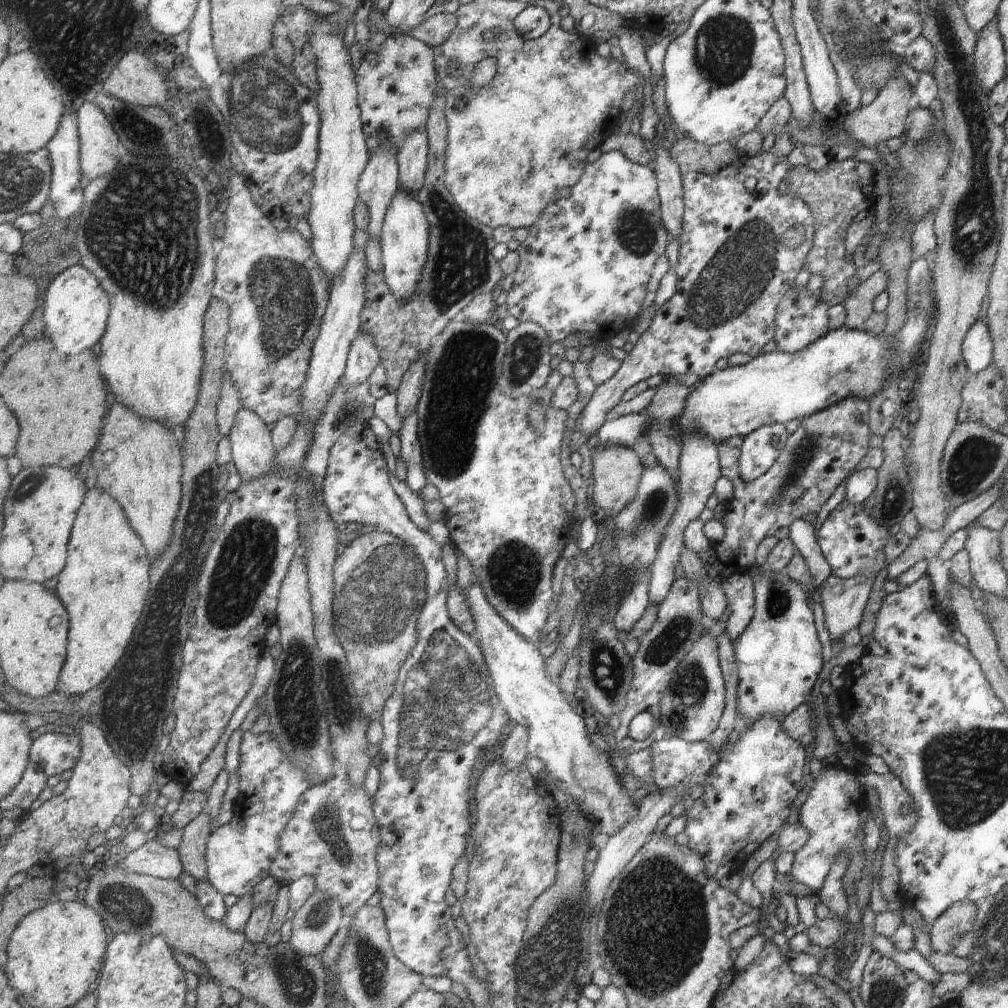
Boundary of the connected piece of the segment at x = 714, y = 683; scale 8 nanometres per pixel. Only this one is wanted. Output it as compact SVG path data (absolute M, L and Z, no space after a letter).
M708 629L701 632L701 638L675 670L671 686L661 698L661 724L666 734L691 743L706 741L709 734L717 728L717 720L725 707L724 682L718 666L718 645L716 638L709 633Z

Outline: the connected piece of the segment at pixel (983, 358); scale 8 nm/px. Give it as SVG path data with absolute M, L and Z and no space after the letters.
M982 316L973 322L969 332L965 334L961 351L965 367L971 375L979 374L992 364L992 343Z

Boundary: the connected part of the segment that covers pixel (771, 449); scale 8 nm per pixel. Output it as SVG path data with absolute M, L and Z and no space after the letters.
M780 423L759 426L743 437L737 468L744 482L762 476L781 454L787 432Z

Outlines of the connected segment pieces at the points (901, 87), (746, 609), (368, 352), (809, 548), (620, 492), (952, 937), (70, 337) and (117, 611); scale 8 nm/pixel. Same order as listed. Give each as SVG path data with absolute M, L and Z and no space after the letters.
M900 74L891 76L869 106L858 107L854 112L844 116L841 128L849 135L853 134L852 138L862 143L863 147L873 149L877 142L887 141L903 134L903 122L907 112L910 112L913 100L911 86L905 78Z
M746 572L727 576L720 583L727 607L731 610L725 622L725 636L733 641L749 624L753 616L753 592Z
M360 332L350 350L346 374L342 378L342 383L353 388L353 386L367 382L369 376L373 374L373 370L380 363L379 350L373 342L373 336L367 332Z
M793 520L788 527L788 540L793 544L793 548L799 552L809 574L811 575L811 584L815 588L831 575L829 566L825 558L820 554L819 546L813 534L813 526L805 520Z
M611 444L599 452L596 452L596 447L593 447L590 452L592 453L594 483L592 502L601 514L613 519L637 496L637 488L641 484L641 476L645 472L645 467L641 464L641 458L637 456L637 452L627 446Z
M955 902L939 914L930 927L929 940L933 951L949 954L965 933L970 935L976 926L976 905L970 902Z
M81 264L70 266L52 280L45 293L45 324L49 338L57 342L57 352L65 356L77 356L87 348L93 348L105 334L111 304L107 292L101 288L95 274Z
M100 484L88 489L83 506L79 510L72 538L68 546L69 566L58 576L55 590L60 599L69 606L70 631L68 661L60 676L57 692L69 695L82 695L97 688L116 668L136 634L138 623L147 606L152 586L151 559L143 540L135 534L130 518L125 514L121 503Z

